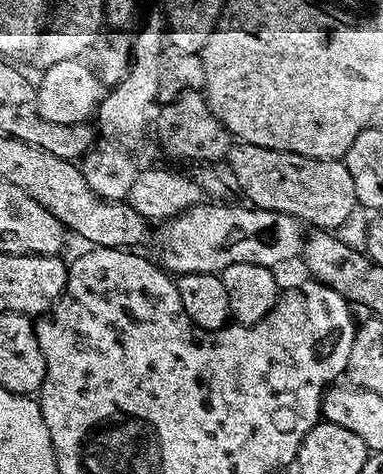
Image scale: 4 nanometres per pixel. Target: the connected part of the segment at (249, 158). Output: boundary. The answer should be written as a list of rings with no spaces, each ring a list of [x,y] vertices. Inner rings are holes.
[[[242,144],[232,156],[233,173],[241,184],[241,189],[250,197],[252,204],[259,209],[270,209],[272,213],[286,213],[297,218],[306,226],[318,230],[337,231],[341,224],[358,208],[355,195],[355,179],[348,164],[341,159],[328,157],[308,157],[298,153],[288,153],[278,149],[268,149],[258,145]]]

